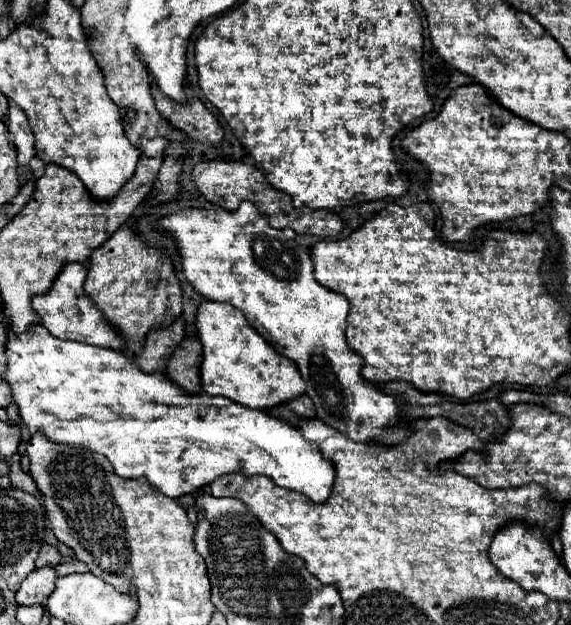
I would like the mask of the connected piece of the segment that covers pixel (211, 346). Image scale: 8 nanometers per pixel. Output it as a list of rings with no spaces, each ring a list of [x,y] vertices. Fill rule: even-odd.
[[[202,301],[196,309],[196,333],[202,343],[200,381],[208,395],[222,395],[250,409],[268,409],[304,393],[304,381],[294,361],[278,355],[230,303]]]

